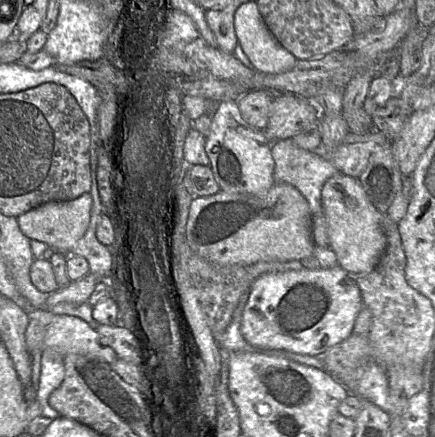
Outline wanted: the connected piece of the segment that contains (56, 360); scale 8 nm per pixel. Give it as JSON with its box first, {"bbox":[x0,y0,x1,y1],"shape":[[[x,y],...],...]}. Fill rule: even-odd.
{"bbox":[37,348,65,419],"shape":[[[43,348],[41,353],[40,376],[37,389],[37,400],[41,406],[41,416],[55,419],[59,415],[49,405],[50,394],[60,386],[65,376],[62,356],[54,350]]]}

